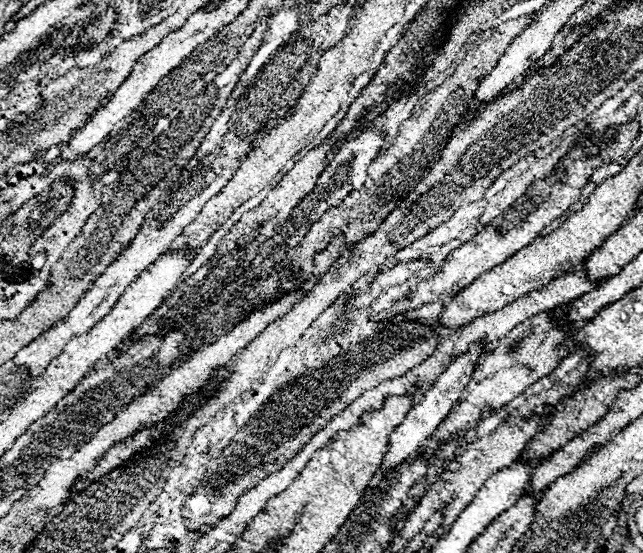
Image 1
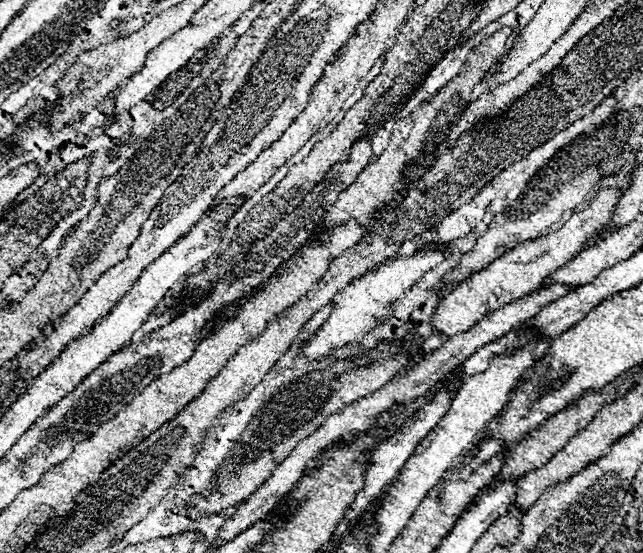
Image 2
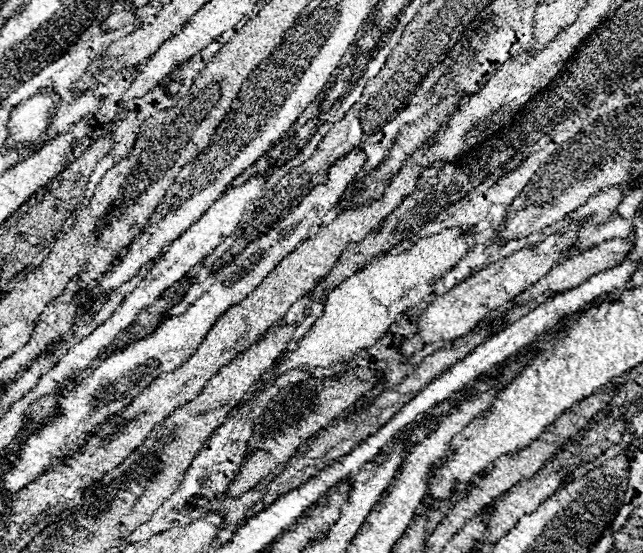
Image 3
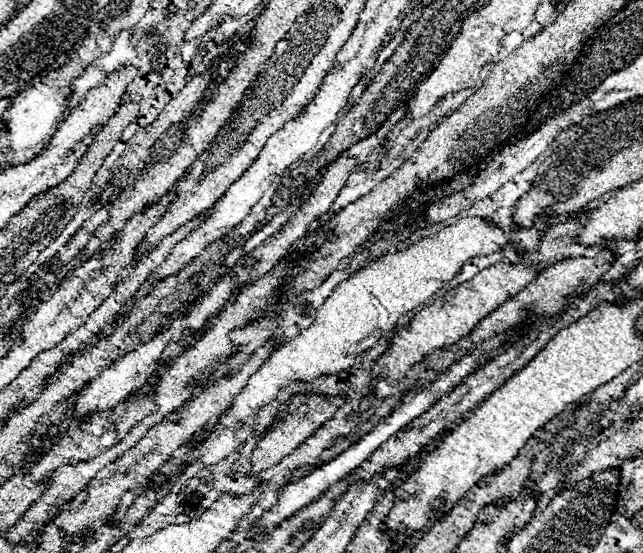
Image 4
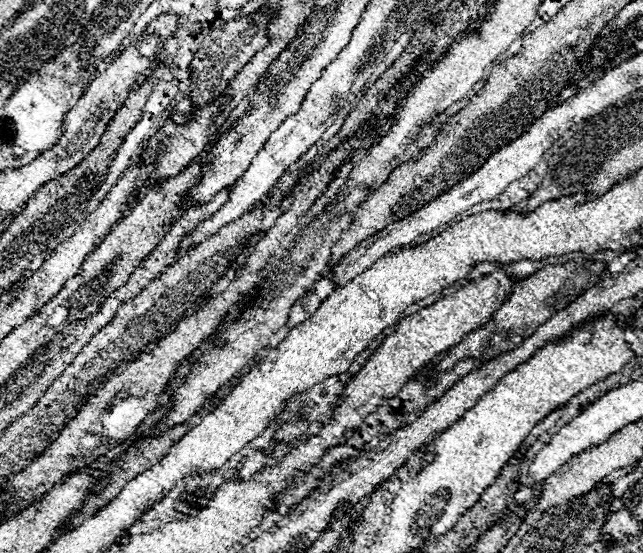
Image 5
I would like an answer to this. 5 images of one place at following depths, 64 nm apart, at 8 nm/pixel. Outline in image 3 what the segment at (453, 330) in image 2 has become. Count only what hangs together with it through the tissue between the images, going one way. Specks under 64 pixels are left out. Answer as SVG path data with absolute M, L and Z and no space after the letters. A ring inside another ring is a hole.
M572 220L568 226L564 226L556 234L544 238L540 244L520 248L520 250L512 252L510 256L488 264L484 270L476 272L472 278L456 284L444 296L438 296L428 306L428 310L420 316L420 320L418 320L420 332L414 338L404 342L402 354L410 356L412 352L420 350L424 344L430 344L430 342L436 342L436 340L456 340L458 336L466 336L468 332L472 332L478 326L478 322L482 322L490 312L494 312L500 306L506 306L508 302L512 302L518 294L522 294L526 288L530 288L542 276L546 276L556 264L564 262L564 254L572 252L572 244L578 238L580 226L582 226L582 222Z

